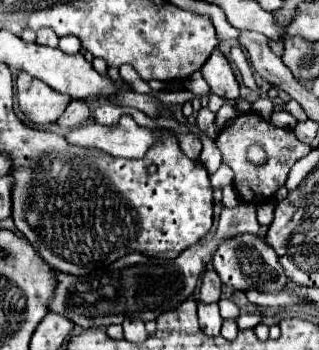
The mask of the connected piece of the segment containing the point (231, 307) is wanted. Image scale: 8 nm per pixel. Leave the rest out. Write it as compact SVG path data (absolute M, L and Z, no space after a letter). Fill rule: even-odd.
M219 300L219 308L221 308L221 316L225 320L237 320L239 318L239 308L235 302L231 300Z

